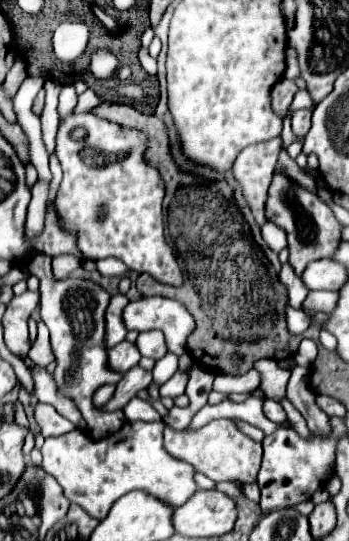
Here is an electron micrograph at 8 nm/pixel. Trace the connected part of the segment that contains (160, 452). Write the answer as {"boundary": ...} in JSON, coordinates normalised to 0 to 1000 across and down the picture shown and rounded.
{"boundary":[[[381,778],[358,782],[335,800],[278,815],[244,797],[209,793],[203,800],[129,811],[117,826],[123,867],[169,889],[203,930],[232,933],[284,963],[301,959],[318,933],[370,908],[427,908],[479,933],[513,937],[564,908],[553,889],[559,871],[467,830],[467,793],[467,778]]]}

